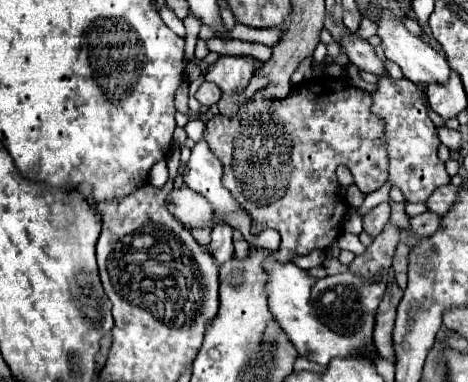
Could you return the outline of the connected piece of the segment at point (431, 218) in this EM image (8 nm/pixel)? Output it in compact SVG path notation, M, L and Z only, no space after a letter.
M433 211L421 213L411 219L411 229L413 229L415 237L431 237L433 233L437 233L439 227L441 227L441 217Z

